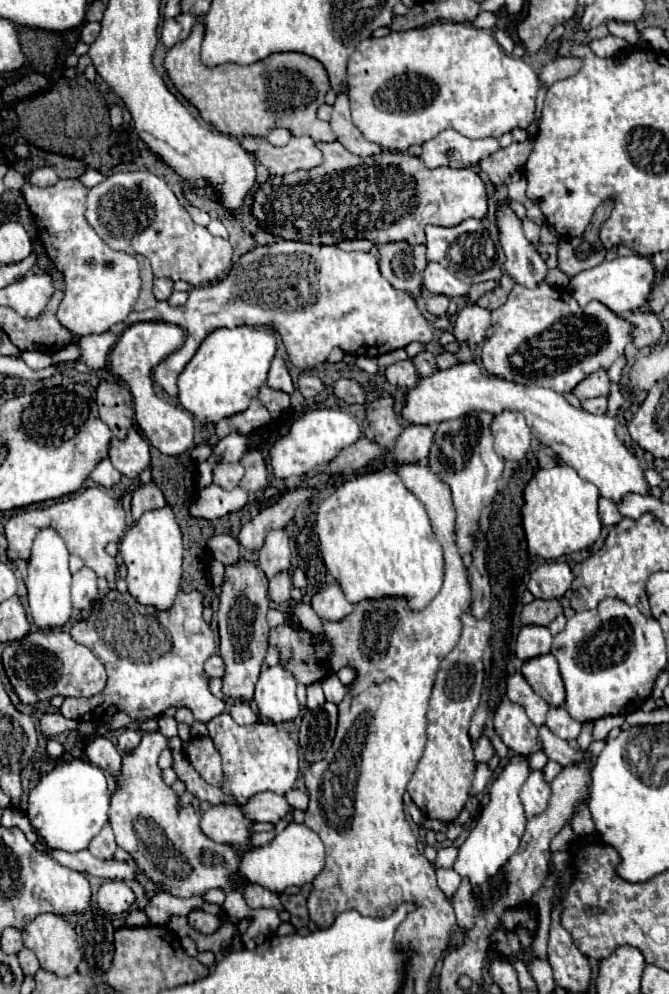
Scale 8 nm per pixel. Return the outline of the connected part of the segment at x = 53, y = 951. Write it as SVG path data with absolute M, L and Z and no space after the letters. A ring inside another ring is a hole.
M53 913L37 915L23 929L23 943L35 951L41 969L51 971L59 977L77 971L83 955L79 955L77 935L71 923Z

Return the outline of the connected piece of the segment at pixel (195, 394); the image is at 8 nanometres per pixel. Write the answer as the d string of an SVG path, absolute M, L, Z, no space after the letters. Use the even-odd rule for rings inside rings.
M241 325L233 329L213 329L179 375L181 405L199 421L211 423L247 409L249 401L257 395L259 385L267 381L267 371L275 351L277 339L267 327Z

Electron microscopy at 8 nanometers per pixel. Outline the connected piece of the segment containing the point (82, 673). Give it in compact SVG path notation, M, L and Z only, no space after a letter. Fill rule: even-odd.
M63 627L47 631L33 631L19 641L11 641L3 651L3 669L19 695L21 703L33 705L39 701L51 701L53 697L93 697L105 689L107 675L101 661L83 645L79 645L71 633Z

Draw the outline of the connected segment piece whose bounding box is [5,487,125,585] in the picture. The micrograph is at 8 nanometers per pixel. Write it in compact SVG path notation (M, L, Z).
M87 487L63 501L57 501L51 507L33 507L21 515L11 517L5 525L5 537L9 541L9 547L7 547L9 561L29 559L33 537L41 527L55 527L63 535L71 555L81 557L83 563L91 567L97 573L97 577L105 577L109 585L115 583L117 563L115 563L115 557L109 557L105 553L105 545L109 541L119 541L125 535L125 513L117 505L117 501L109 497L101 487Z

